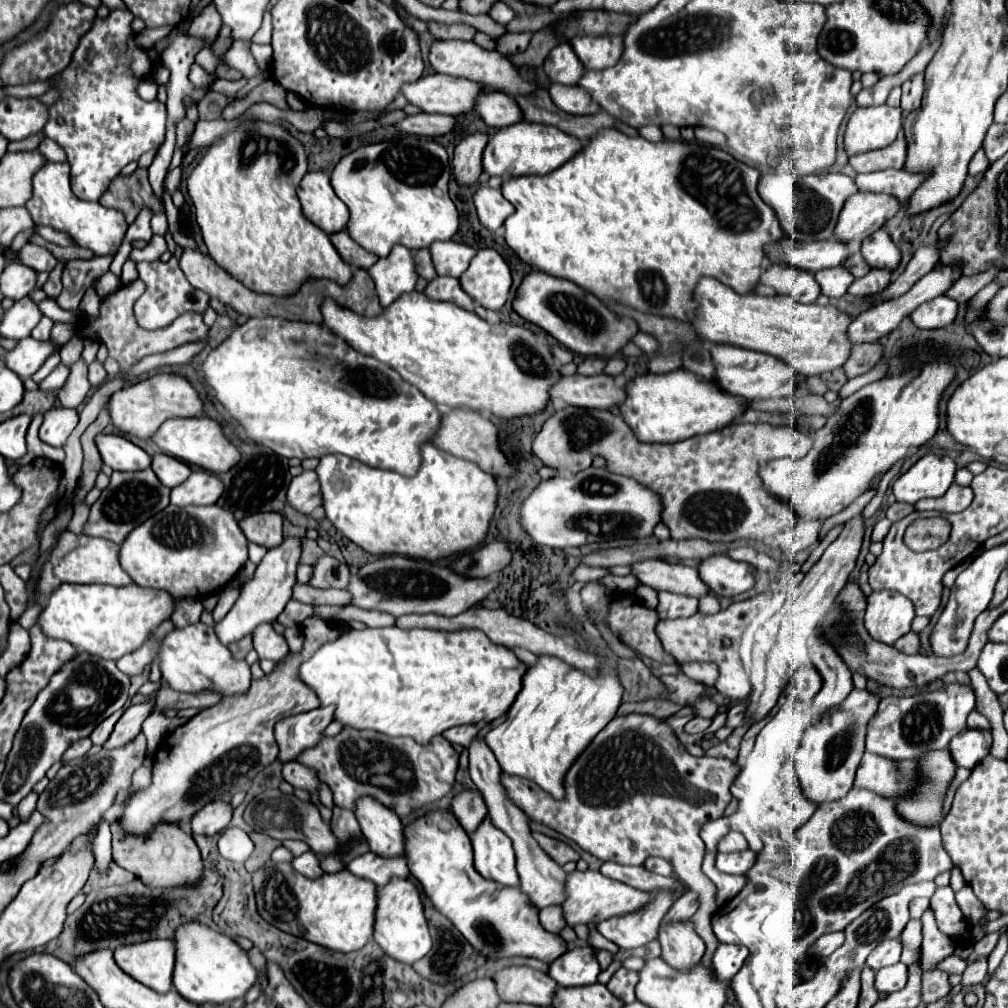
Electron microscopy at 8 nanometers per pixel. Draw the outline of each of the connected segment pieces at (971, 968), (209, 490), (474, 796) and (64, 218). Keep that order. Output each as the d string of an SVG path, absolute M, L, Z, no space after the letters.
M981 957L972 963L972 965L968 965L968 969L964 971L964 979L962 979L964 987L970 987L970 985L976 985L976 983L985 981L987 977L987 961L987 957Z
M194 471L182 485L174 487L170 493L172 505L212 505L222 495L222 481L206 471Z
M462 789L452 799L452 811L458 817L460 825L466 829L466 833L472 833L482 819L486 817L486 805L482 801L482 795L474 789Z
M48 161L34 175L34 195L26 203L36 225L50 225L56 231L68 233L78 247L90 249L94 255L116 255L118 247L126 235L128 223L124 213L118 209L108 209L100 203L90 203L78 199L70 189L70 165L68 163L52 163Z

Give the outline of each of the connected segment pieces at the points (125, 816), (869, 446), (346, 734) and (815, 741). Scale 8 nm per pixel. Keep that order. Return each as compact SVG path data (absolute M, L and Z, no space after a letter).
M316 615L304 619L300 629L304 635L300 653L288 653L276 663L270 675L252 681L246 695L224 697L220 703L198 713L166 737L162 749L156 753L152 785L138 791L120 815L128 833L146 835L158 821L178 823L182 819L192 819L204 805L248 785L258 773L274 763L278 757L274 725L284 717L320 707L318 695L298 681L298 665L302 665L306 657L312 657L314 649L342 633L342 627Z
M932 361L922 367L906 369L906 373L884 377L876 383L870 383L850 397L842 399L840 411L832 415L826 423L826 427L810 433L814 447L804 459L786 459L786 461L768 461L762 463L758 473L764 481L766 489L792 503L800 519L826 519L830 515L836 515L844 507L848 507L856 497L868 491L870 481L878 475L888 471L898 459L906 457L910 447L920 447L928 439L934 437L938 431L938 415L940 415L940 401L944 391L950 387L950 383L956 377L954 363L946 361Z
M344 727L334 737L322 737L322 741L318 741L318 745L304 749L296 757L296 761L306 763L312 771L316 771L316 777L332 789L334 803L338 807L354 809L354 801L358 797L370 795L370 797L378 799L382 805L394 809L400 817L406 817L408 813L426 805L428 801L444 797L454 785L454 775L458 769L458 753L442 735L434 737L428 745L418 745L410 737L388 737L378 731L358 731L358 729L350 729L350 727Z
M852 689L850 697L842 701L842 705L836 705L818 721L818 725L812 725L804 731L800 749L794 755L794 767L802 783L802 791L808 799L822 803L822 801L834 801L844 797L852 785L854 785L854 773L860 765L860 759L864 755L864 741L866 741L866 725L870 717L876 713L880 703L880 697L876 691L868 689Z

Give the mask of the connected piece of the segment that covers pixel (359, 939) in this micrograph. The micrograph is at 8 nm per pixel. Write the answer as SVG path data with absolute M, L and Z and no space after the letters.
M268 861L252 873L252 883L260 917L284 933L342 953L358 951L372 939L376 885L362 877L354 877L348 869L308 879L296 873L292 863Z

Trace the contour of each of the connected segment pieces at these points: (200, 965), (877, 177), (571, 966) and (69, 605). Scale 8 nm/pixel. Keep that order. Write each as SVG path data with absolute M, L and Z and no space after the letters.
M192 921L178 927L178 933L174 933L174 945L176 945L176 969L172 983L176 991L200 1005L200 1003L218 1003L218 1005L230 1005L234 999L244 997L246 991L256 983L256 971L248 959L248 953L234 943L234 939L216 933L204 923Z
M884 169L876 173L866 173L858 175L854 181L860 191L870 191L870 193L886 193L892 197L898 197L902 203L910 199L910 195L922 185L926 175L922 173L910 173L906 169Z
M590 945L566 951L550 965L550 977L560 987L592 985L598 981L598 973L600 973L600 965Z
M64 583L46 601L38 623L48 637L70 641L70 645L74 645L78 651L86 651L90 655L98 655L98 657L116 661L116 659L124 657L126 653L132 653L134 649L138 649L162 621L170 619L172 613L174 613L174 597L166 591L160 591L160 589L154 591L154 589L140 587L136 583L130 583L126 587L68 585L68 583Z

